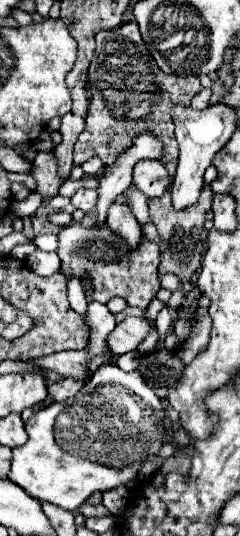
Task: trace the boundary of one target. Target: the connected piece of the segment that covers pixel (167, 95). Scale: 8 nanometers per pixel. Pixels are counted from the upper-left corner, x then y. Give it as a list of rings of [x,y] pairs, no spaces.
[[[135,22],[121,24],[113,30],[97,32],[95,40],[97,40],[97,48],[89,66],[89,82],[93,86],[93,98],[89,104],[87,126],[79,134],[75,144],[73,162],[83,164],[85,160],[99,156],[103,164],[109,166],[113,164],[113,160],[117,160],[121,152],[129,148],[131,140],[143,130],[151,130],[157,134],[157,138],[165,146],[163,164],[171,162],[179,154],[177,140],[173,134],[175,124],[171,120],[171,108],[175,104],[187,106],[191,102],[191,98],[201,90],[199,78],[177,76],[175,82],[173,76],[161,72],[155,60],[151,58],[145,42],[141,40],[139,26]]]

